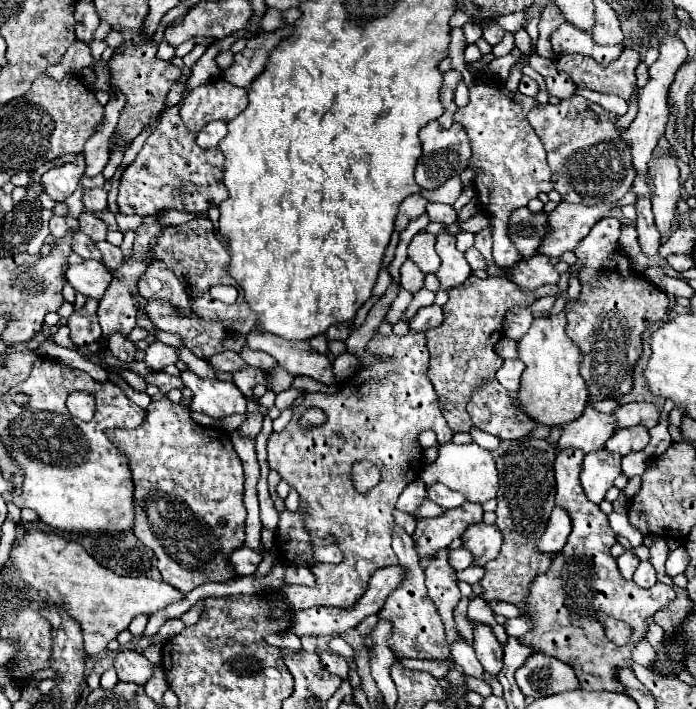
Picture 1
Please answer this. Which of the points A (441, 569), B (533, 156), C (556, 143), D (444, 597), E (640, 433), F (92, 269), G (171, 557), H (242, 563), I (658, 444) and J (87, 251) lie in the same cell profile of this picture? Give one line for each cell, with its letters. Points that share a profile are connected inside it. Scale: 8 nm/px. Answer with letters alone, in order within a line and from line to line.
A D
B
C
E
F
G
H
I
J

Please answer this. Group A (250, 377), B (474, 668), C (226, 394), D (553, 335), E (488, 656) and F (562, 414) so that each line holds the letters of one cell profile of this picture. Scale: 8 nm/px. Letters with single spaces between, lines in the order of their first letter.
A
B
C
D F
E

